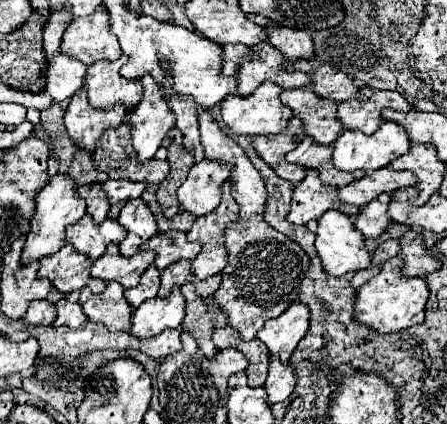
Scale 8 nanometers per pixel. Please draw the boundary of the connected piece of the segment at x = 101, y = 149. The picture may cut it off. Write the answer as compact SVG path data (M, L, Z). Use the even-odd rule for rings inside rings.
M129 115L125 117L125 123L121 123L121 127L109 129L105 131L105 135L101 135L91 155L91 161L93 165L101 167L103 173L107 173L111 179L129 179L159 185L169 173L167 161L137 161L129 135Z

